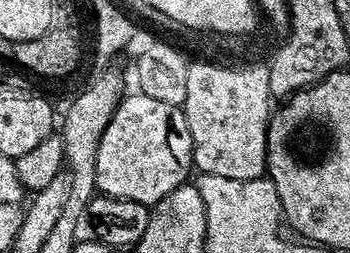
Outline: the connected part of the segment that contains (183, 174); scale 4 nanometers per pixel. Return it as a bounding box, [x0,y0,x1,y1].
[94,93,195,205]

